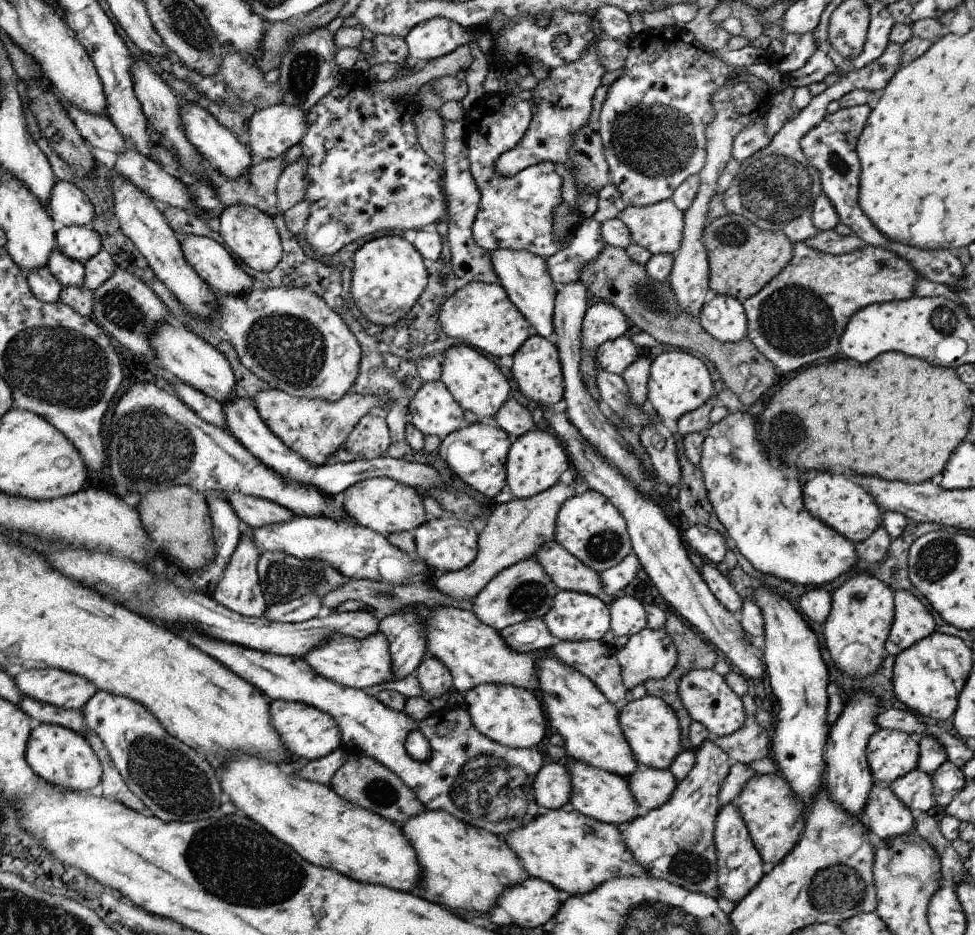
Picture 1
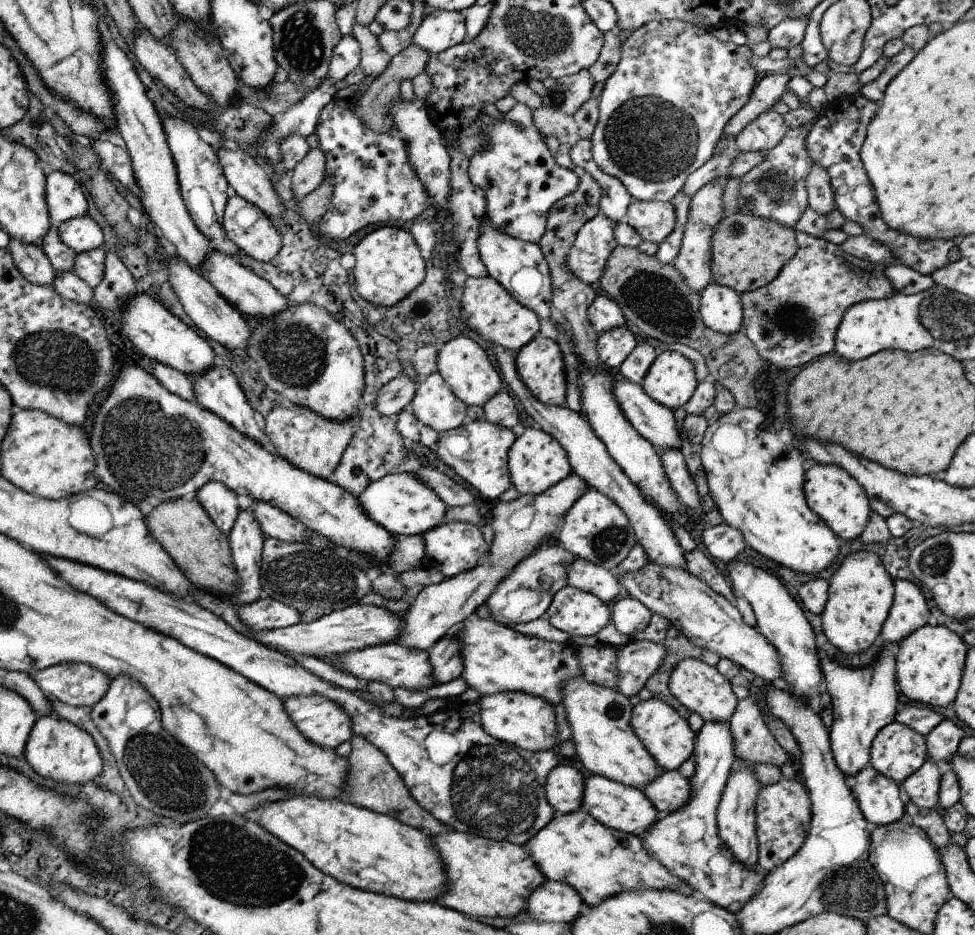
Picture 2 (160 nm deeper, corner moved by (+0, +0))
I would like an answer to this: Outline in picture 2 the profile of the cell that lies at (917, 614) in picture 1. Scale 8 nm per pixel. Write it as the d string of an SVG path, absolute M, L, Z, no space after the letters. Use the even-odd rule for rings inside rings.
M894 579L893 582L894 602L880 632L884 645L894 642L899 644L922 626L928 625L928 616L930 616L926 598L919 584L900 579Z

